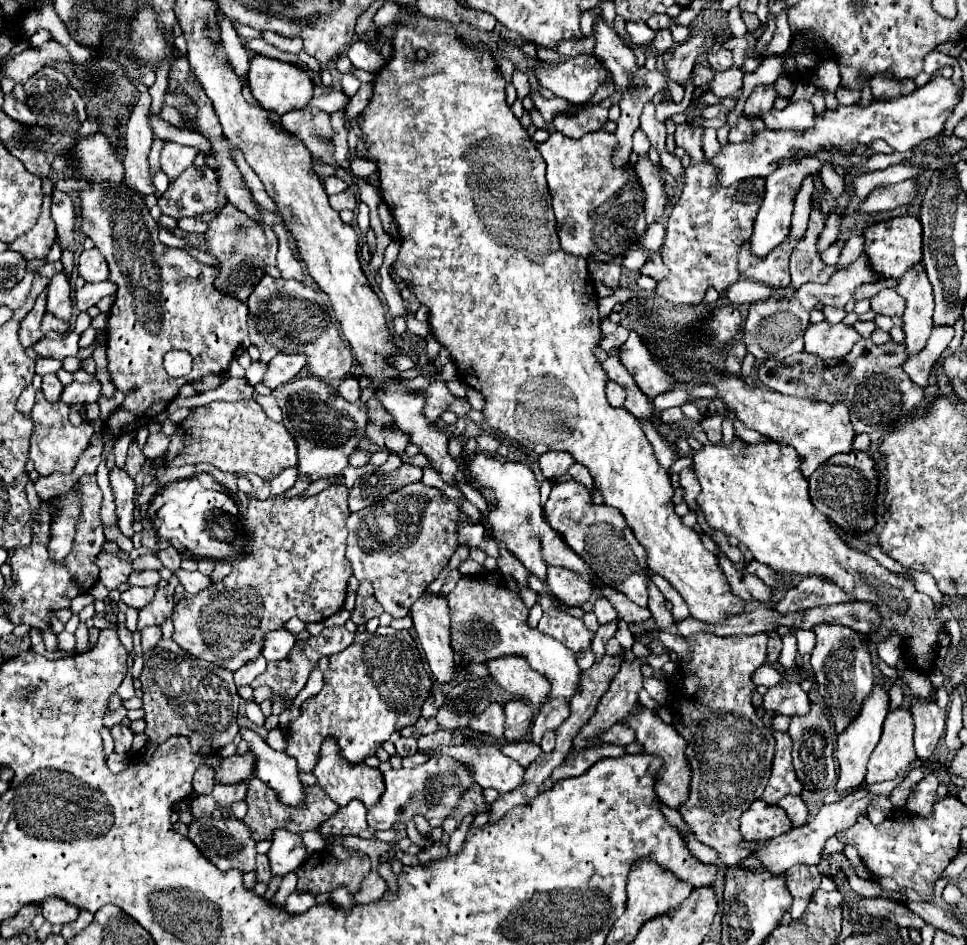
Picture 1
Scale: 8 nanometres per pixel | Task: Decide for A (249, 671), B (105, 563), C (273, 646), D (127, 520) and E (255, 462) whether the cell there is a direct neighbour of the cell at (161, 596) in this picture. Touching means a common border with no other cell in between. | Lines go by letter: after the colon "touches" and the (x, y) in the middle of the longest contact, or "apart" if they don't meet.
A: apart
B: apart
C: apart
D: apart
E: apart

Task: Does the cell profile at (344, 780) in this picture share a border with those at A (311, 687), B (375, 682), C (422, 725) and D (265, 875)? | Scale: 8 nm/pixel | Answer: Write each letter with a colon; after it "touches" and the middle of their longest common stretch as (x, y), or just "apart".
A: apart
B: touches (338, 754)
C: apart
D: apart

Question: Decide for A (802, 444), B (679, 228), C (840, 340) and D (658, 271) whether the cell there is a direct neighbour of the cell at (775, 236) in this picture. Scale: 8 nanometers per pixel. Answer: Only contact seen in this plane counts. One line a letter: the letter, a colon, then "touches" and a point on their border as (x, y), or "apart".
A: apart
B: touches (758, 209)
C: apart
D: apart

